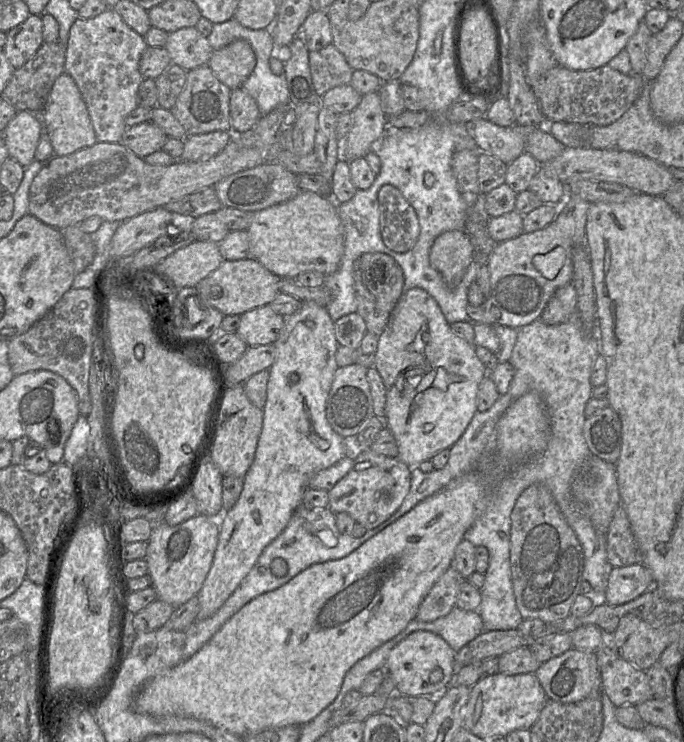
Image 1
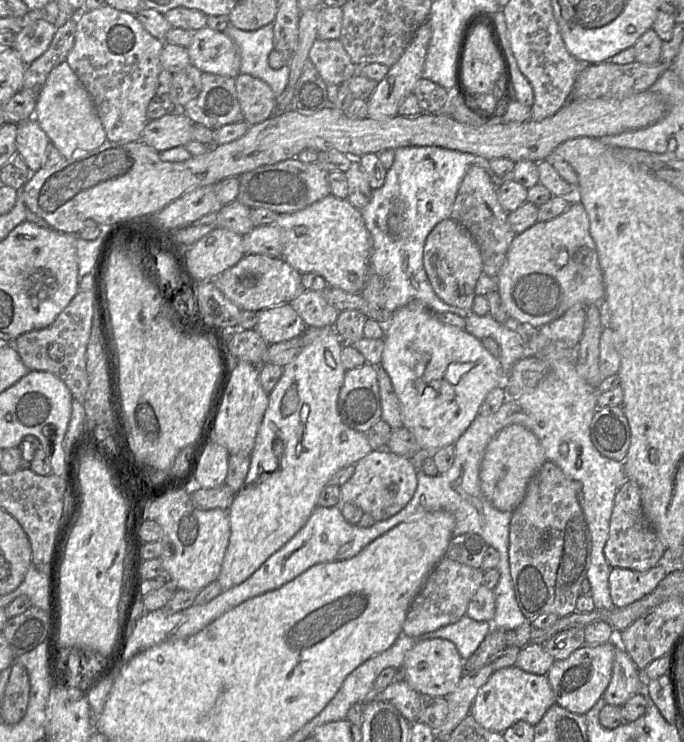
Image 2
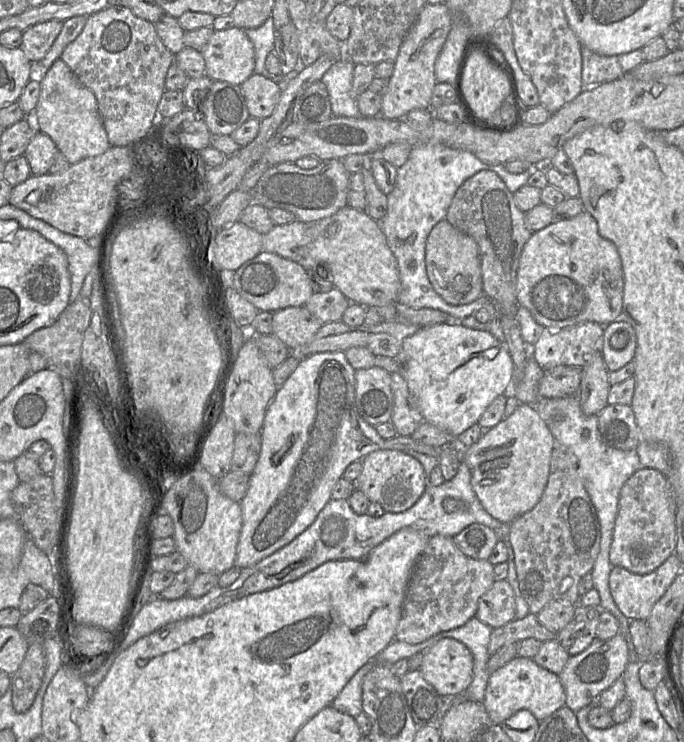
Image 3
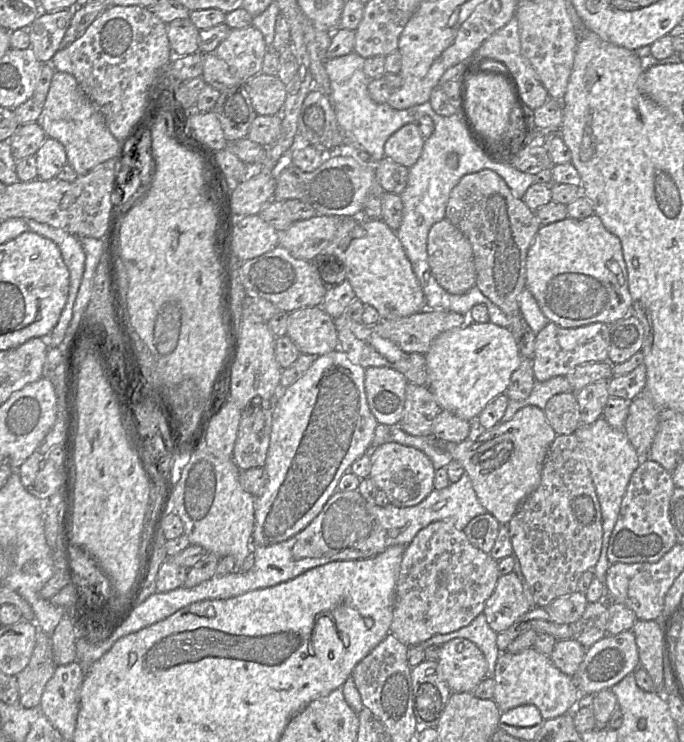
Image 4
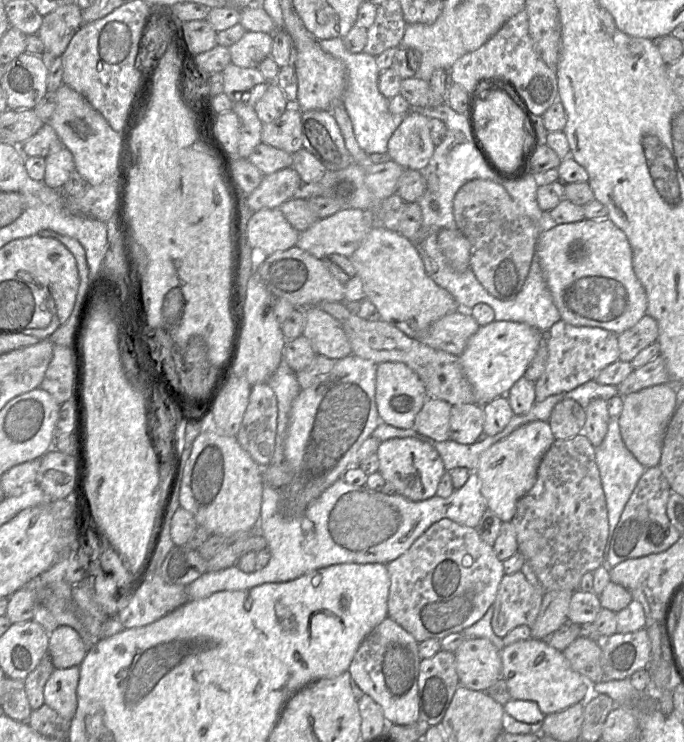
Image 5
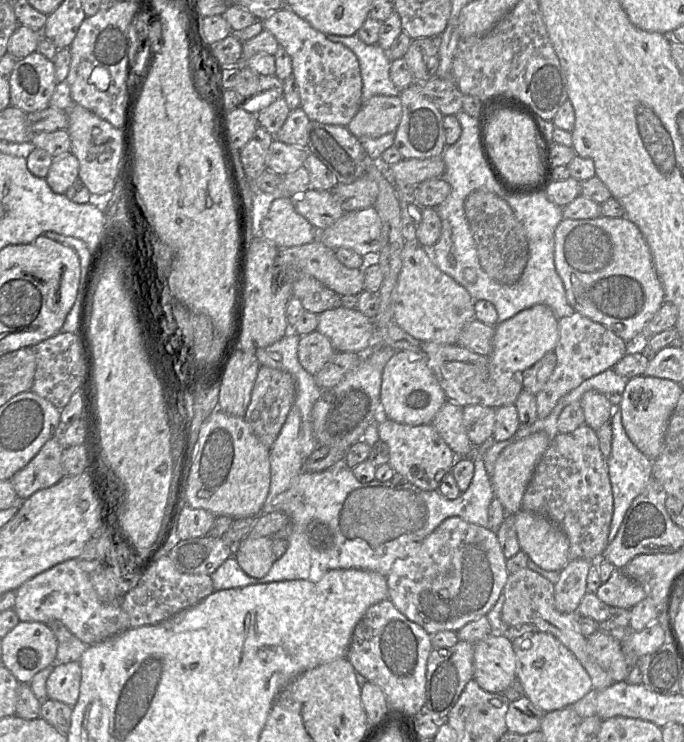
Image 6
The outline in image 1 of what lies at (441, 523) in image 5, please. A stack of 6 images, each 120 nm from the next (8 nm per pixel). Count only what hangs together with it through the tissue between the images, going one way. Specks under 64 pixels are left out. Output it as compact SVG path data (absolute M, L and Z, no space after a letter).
M454 568L447 569L421 602L415 619L431 622L449 614L456 607L461 585L466 580Z

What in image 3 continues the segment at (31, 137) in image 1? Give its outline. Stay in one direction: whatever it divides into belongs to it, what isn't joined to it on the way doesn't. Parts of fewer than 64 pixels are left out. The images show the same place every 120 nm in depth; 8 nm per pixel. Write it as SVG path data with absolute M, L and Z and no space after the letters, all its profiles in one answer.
M35 132L23 156L26 157L32 175L49 172L55 155L59 152L55 142L46 134Z

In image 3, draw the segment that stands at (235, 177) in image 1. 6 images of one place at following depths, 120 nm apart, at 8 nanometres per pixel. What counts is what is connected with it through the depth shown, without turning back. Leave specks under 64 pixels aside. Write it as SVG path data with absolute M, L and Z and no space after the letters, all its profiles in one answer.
M336 158L323 160L313 169L302 169L296 163L283 162L268 168L250 193L253 203L267 209L282 208L292 212L299 221L313 223L347 205L350 174L342 160Z

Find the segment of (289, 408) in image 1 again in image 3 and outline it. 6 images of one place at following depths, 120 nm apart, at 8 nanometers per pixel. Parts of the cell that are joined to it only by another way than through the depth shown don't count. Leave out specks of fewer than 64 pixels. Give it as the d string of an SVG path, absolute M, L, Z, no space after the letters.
M344 351L318 352L300 360L291 376L278 387L265 413L261 452L250 474L247 493L240 501L242 528L234 566L244 569L255 565L307 529L330 501L333 487L352 462L362 460L371 452L386 449L439 457L441 447L426 445L411 436L383 439L375 426L363 420L355 407L355 373Z

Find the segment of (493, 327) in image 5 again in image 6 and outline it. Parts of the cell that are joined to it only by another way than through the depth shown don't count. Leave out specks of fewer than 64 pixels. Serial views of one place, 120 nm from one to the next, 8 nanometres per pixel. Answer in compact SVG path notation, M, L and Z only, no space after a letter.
M536 304L495 325L493 350L489 358L500 369L522 373L533 366L546 353L554 351L559 338L558 318L545 304Z

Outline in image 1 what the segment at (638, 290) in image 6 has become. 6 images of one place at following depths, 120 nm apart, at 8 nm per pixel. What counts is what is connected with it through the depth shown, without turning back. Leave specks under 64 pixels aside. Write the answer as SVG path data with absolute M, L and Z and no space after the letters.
M568 194L549 225L496 244L486 259L490 295L479 306L467 305L472 323L500 324L519 329L540 318L556 290L572 283L572 249L575 245L585 244L589 204L580 196Z

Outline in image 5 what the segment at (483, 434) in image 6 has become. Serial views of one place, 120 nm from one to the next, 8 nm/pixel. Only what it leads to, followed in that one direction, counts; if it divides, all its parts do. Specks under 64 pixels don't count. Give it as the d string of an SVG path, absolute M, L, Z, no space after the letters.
M456 404L451 406L449 440L462 444L478 441L483 432L483 406L477 404Z

